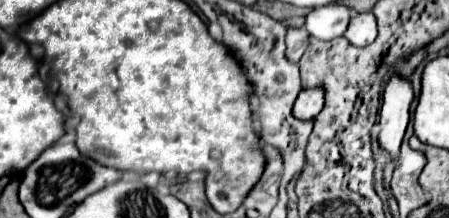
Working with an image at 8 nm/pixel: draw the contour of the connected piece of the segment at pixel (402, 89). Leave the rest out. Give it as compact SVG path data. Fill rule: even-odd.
M400 74L388 76L384 84L384 94L382 94L382 108L380 108L380 126L382 132L378 136L380 146L390 152L392 156L398 154L406 126L408 126L408 112L410 104L414 100L412 84L408 78Z

